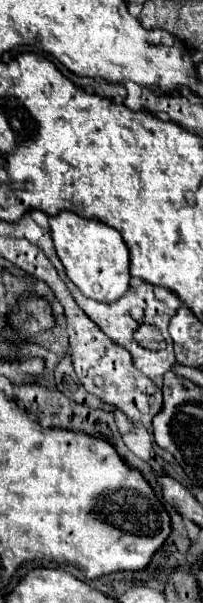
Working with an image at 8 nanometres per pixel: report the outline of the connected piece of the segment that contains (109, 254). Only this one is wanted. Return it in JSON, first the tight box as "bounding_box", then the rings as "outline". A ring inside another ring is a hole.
{"bounding_box":[50,211,130,303],"outline":[[[72,211],[50,215],[50,235],[70,281],[90,299],[112,303],[130,287],[130,257],[122,235],[104,223],[84,219]]]}

